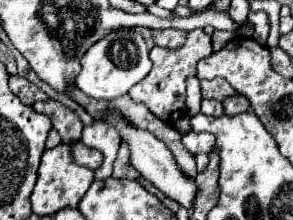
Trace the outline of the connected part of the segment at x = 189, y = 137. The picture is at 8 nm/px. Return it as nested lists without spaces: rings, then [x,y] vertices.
[[[188,132],[188,134],[184,134],[182,142],[196,156],[196,154],[212,152],[216,138],[212,134],[208,134],[208,132],[200,132],[200,134],[198,132]]]

